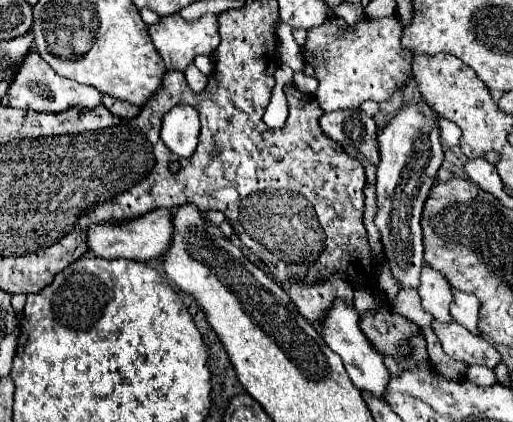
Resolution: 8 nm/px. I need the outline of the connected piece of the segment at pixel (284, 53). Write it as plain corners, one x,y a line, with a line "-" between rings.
279,22
279,58
287,64
293,72
301,72
305,68
305,60
301,58
301,48
293,40
291,28

